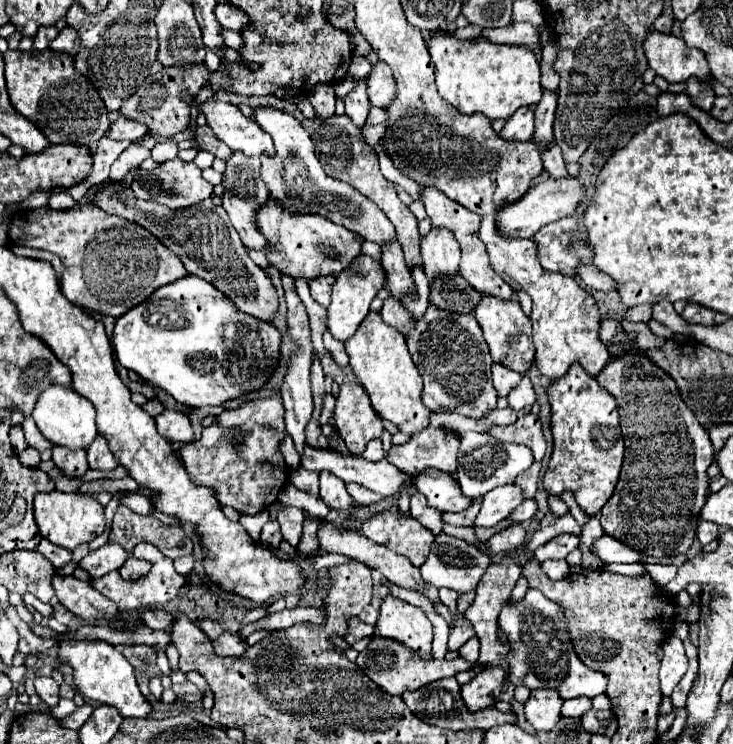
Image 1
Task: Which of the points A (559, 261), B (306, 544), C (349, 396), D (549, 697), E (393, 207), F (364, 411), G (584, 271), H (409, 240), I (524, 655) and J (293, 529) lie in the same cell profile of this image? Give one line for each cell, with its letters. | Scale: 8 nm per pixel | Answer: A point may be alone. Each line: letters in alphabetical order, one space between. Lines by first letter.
A
B
C F
D
E H
G
I
J

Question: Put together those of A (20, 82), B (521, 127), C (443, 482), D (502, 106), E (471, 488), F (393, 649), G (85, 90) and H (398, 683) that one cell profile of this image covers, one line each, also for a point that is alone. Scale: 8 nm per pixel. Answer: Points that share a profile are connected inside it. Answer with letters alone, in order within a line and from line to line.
A G
B
C
D
E
F H

